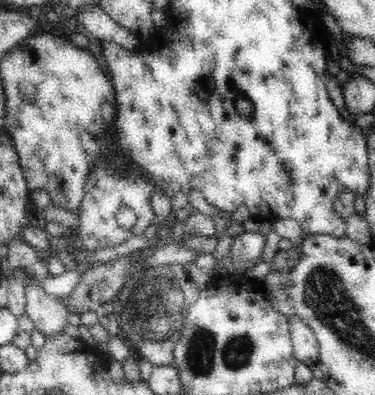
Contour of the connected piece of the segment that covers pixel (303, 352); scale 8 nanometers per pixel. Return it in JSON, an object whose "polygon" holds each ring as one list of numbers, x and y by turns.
{"polygon":[[295,315,290,317,289,326,296,359,298,362,304,362,317,373,320,356,315,332,304,323,303,318]]}

